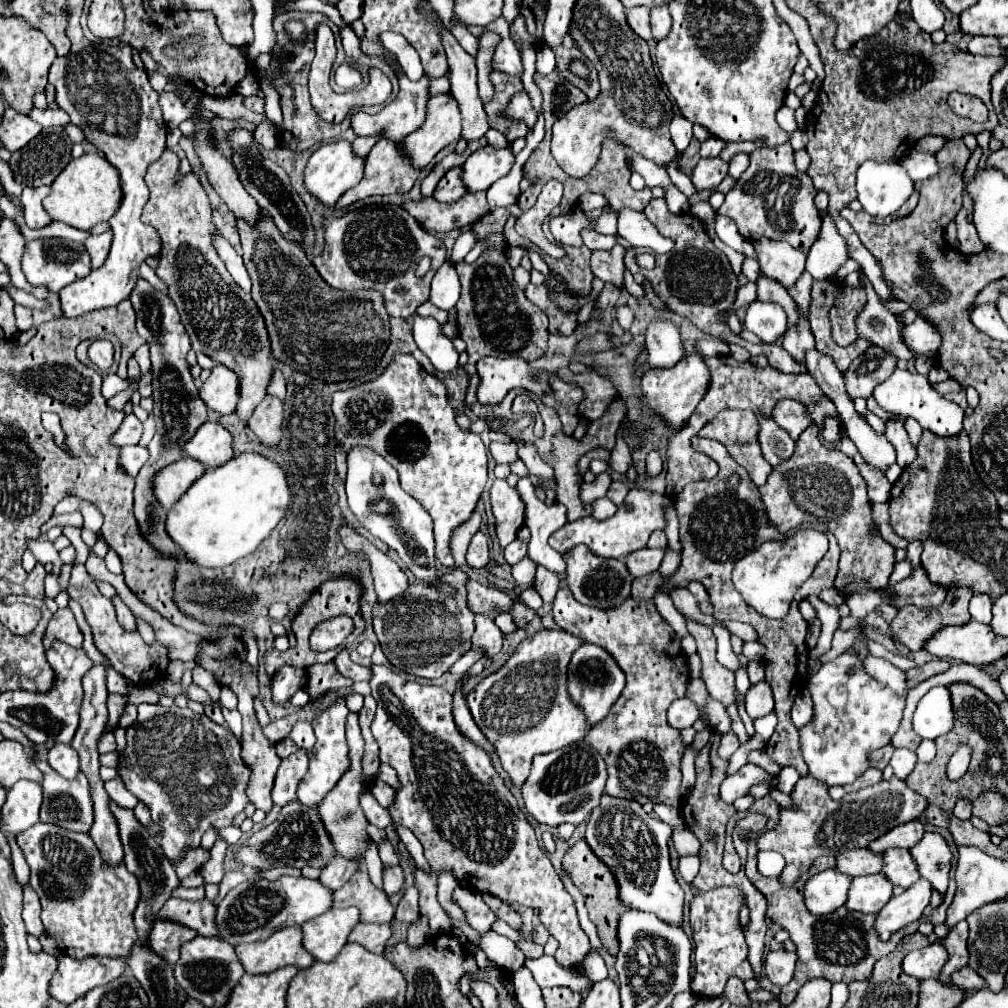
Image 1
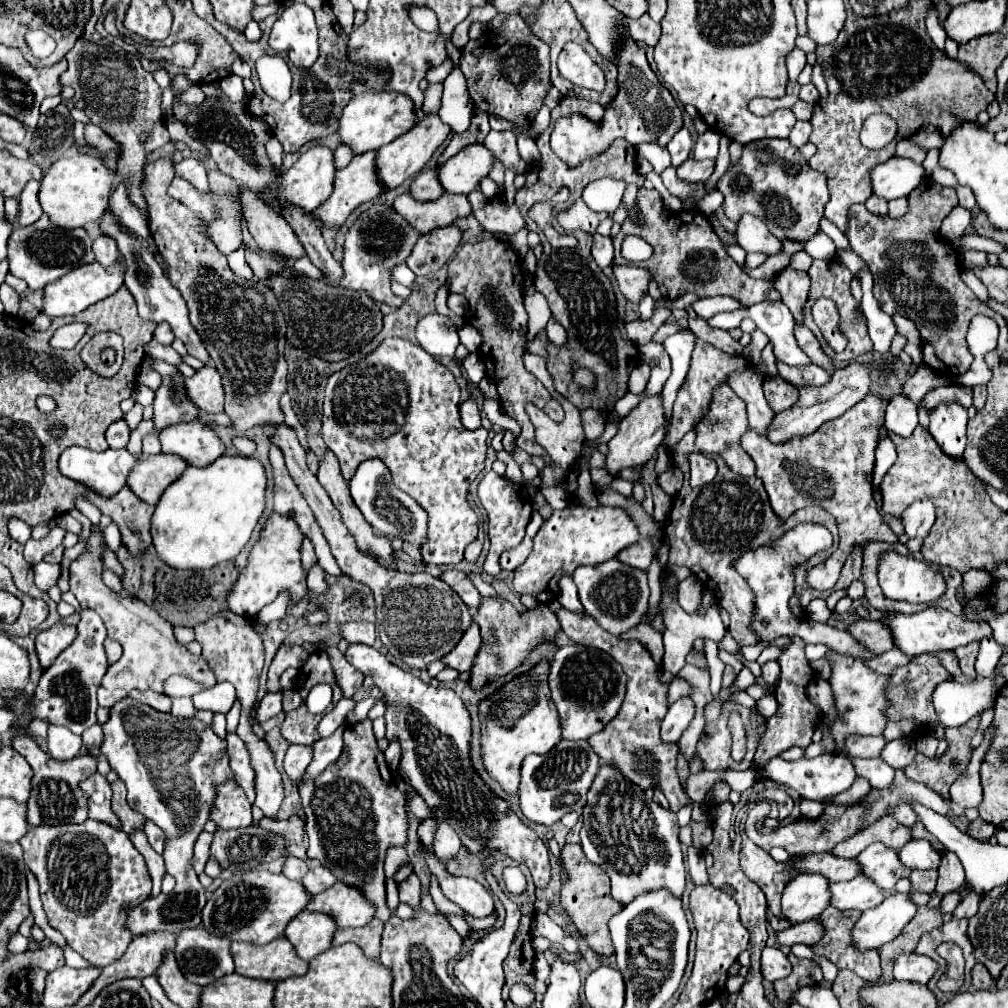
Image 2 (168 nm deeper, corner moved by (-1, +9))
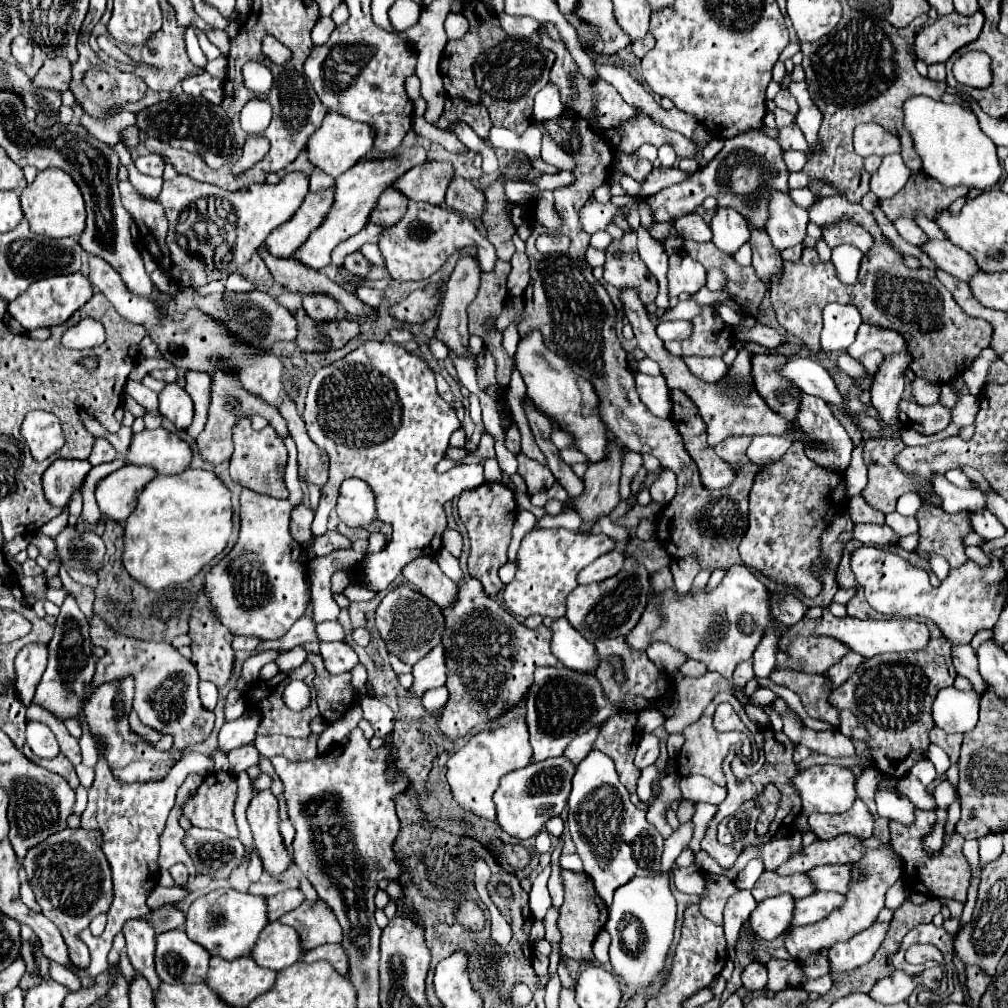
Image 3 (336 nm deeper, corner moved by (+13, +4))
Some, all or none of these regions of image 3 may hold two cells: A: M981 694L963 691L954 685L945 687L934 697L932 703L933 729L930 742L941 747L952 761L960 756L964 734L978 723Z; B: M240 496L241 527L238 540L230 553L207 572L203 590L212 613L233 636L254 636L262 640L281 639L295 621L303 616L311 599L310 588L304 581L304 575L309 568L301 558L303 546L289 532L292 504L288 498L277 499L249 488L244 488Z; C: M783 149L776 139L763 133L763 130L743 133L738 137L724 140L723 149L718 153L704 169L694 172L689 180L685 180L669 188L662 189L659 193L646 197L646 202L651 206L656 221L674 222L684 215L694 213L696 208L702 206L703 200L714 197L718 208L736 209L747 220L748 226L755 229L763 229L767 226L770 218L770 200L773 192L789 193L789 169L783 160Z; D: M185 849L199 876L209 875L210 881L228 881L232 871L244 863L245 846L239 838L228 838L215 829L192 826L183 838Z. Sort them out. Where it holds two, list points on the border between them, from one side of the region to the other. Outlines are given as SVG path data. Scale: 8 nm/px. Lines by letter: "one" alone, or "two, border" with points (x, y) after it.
A: two, border (934, 726), (936, 725), (946, 732), (963, 734)
B: one
C: one
D: one

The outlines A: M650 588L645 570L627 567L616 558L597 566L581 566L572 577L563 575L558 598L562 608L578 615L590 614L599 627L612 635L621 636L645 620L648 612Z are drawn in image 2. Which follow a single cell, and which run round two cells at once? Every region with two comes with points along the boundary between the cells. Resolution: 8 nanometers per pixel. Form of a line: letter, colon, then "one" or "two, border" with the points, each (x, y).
A: two, border (572, 577), (577, 595), (584, 612)

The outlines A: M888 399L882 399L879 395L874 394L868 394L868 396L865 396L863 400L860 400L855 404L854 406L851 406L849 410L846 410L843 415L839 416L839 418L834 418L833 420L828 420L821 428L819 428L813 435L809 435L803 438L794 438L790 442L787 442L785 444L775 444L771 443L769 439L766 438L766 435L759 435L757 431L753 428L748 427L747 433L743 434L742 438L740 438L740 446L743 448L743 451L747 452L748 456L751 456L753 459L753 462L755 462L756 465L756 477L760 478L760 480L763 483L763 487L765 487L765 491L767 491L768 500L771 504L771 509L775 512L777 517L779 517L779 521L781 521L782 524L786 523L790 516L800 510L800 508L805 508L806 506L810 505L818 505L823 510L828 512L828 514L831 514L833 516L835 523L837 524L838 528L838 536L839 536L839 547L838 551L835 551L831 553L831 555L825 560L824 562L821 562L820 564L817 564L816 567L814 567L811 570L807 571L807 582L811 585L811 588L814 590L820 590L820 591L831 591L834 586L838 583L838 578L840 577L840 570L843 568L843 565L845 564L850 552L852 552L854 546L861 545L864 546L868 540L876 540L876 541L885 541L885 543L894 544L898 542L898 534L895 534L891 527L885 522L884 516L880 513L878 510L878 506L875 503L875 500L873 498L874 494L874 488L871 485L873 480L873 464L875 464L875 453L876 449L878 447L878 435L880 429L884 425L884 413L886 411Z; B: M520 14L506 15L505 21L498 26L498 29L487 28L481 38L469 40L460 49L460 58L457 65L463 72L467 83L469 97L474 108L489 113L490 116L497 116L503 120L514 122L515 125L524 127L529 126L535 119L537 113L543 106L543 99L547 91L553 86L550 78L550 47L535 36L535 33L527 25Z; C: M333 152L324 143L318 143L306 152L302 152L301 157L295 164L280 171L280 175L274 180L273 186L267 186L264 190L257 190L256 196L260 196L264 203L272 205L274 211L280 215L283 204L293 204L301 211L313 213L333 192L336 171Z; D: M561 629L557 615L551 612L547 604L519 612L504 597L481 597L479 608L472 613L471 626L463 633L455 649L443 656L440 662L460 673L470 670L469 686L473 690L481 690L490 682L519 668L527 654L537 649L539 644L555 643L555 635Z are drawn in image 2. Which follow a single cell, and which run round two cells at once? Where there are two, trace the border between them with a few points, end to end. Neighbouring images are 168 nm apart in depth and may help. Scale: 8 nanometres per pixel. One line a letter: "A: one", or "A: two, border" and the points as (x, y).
A: one
B: one
C: one
D: two, border (472, 623), (478, 628), (482, 641), (472, 660), (470, 669)

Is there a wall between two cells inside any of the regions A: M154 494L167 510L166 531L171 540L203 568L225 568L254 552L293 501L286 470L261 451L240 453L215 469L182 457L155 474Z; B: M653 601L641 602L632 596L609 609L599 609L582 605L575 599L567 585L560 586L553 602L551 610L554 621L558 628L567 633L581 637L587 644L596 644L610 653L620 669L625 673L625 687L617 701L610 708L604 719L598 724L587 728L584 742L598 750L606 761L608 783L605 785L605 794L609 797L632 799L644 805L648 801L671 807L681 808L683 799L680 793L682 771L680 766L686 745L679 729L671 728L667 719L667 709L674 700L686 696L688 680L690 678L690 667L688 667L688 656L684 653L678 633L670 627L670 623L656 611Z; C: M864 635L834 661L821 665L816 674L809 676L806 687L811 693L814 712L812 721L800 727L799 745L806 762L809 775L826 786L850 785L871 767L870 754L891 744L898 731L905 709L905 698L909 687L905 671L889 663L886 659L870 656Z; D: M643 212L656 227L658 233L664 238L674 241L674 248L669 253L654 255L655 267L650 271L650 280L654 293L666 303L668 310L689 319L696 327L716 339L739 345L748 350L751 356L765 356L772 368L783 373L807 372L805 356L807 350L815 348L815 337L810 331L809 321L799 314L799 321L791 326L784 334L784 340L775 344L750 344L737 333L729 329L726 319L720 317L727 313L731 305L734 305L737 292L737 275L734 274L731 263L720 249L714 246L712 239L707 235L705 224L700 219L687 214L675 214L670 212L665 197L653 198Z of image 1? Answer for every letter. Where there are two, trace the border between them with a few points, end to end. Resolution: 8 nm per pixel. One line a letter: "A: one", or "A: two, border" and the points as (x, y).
A: two, border (207, 469), (186, 490), (167, 510)
B: one
C: two, border (869, 656), (862, 661), (863, 668), (876, 680), (904, 698)
D: two, border (780, 343), (795, 360), (804, 364)

